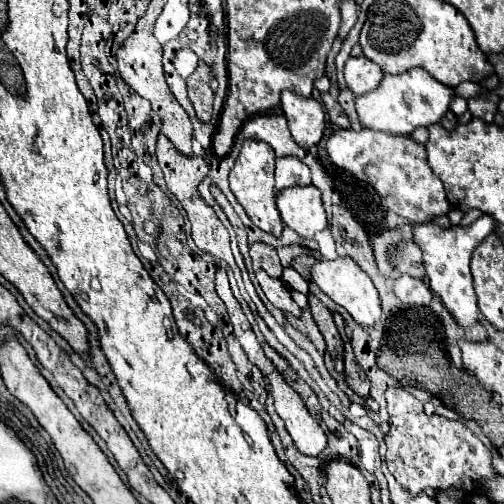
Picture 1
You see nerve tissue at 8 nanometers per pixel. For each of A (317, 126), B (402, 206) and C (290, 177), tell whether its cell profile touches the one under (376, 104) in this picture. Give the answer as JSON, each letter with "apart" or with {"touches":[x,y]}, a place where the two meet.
{"A":"apart","B":{"touches":[383,131]},"C":"apart"}

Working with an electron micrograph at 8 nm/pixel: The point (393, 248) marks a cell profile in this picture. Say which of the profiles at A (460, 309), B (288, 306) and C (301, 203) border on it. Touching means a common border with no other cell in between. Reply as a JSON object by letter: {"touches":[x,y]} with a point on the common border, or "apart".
{"A":{"touches":[420,250]},"B":"apart","C":"apart"}

